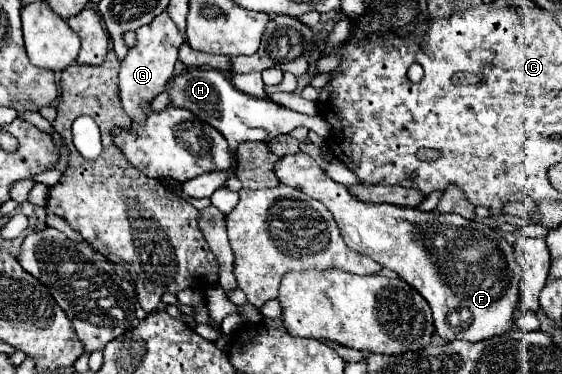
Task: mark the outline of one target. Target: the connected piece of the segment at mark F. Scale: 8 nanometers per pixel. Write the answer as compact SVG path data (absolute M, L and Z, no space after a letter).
M296 152L280 158L276 164L276 176L282 184L300 188L308 196L322 202L332 212L346 246L350 246L360 254L370 256L384 268L394 270L402 280L406 280L412 288L416 288L430 304L434 312L434 328L444 340L482 342L492 336L508 332L516 324L514 318L518 308L520 266L514 258L514 248L500 236L500 232L488 228L486 224L466 220L458 214L442 214L436 210L424 212L418 208L404 208L394 204L362 202L354 198L346 186L334 182L306 152Z

